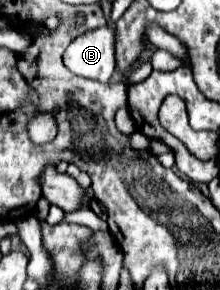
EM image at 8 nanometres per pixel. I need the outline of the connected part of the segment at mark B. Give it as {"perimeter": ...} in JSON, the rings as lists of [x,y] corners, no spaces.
{"perimeter":[[[101,26],[77,36],[65,50],[63,62],[77,76],[109,82],[115,70],[115,32]]]}

